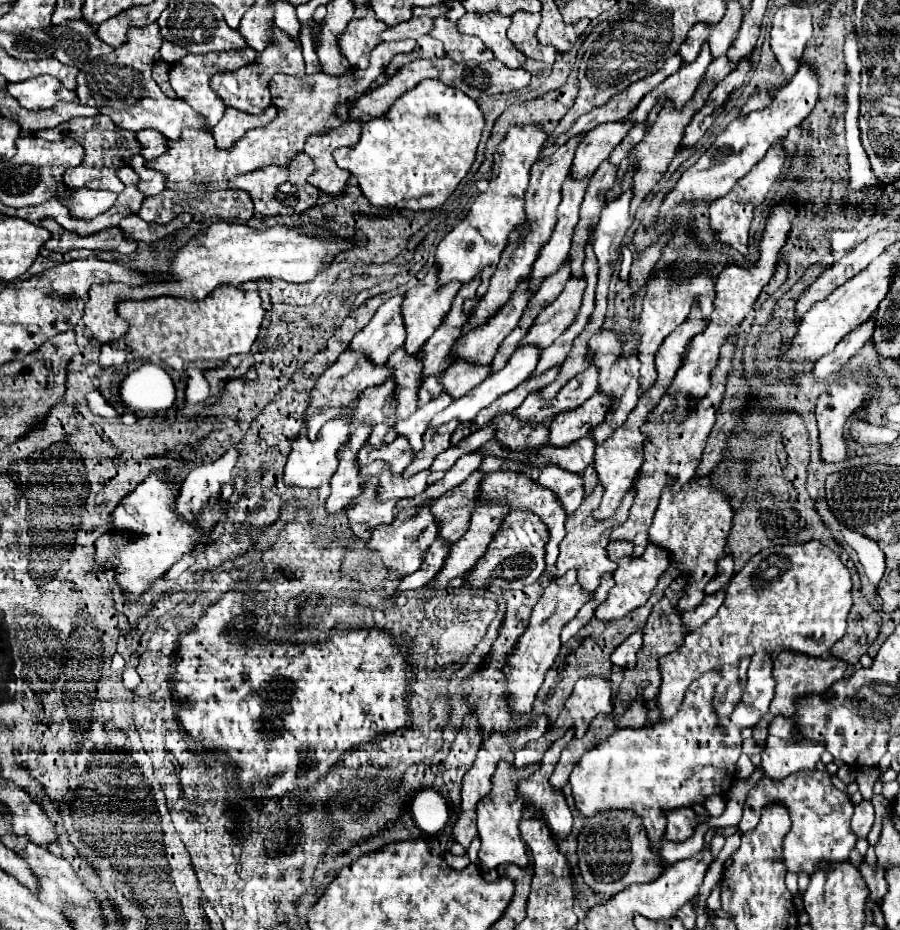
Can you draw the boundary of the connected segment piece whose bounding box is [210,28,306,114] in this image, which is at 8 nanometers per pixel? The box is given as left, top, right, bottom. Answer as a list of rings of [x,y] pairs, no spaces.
[[[272,28],[272,42],[258,52],[258,60],[254,64],[246,64],[246,68],[238,68],[234,72],[218,72],[210,78],[210,88],[222,98],[222,102],[230,108],[238,108],[240,112],[260,114],[270,104],[268,82],[274,74],[290,74],[290,76],[304,76],[304,58],[302,58],[302,44],[294,42],[284,30]]]

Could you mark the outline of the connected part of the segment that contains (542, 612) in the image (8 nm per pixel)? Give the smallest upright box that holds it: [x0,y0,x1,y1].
[502,570,590,720]

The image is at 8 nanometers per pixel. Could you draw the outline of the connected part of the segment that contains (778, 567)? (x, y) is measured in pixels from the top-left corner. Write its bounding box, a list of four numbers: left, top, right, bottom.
[658,540,852,720]

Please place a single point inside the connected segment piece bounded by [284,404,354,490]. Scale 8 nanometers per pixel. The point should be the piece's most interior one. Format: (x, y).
(310, 463)

